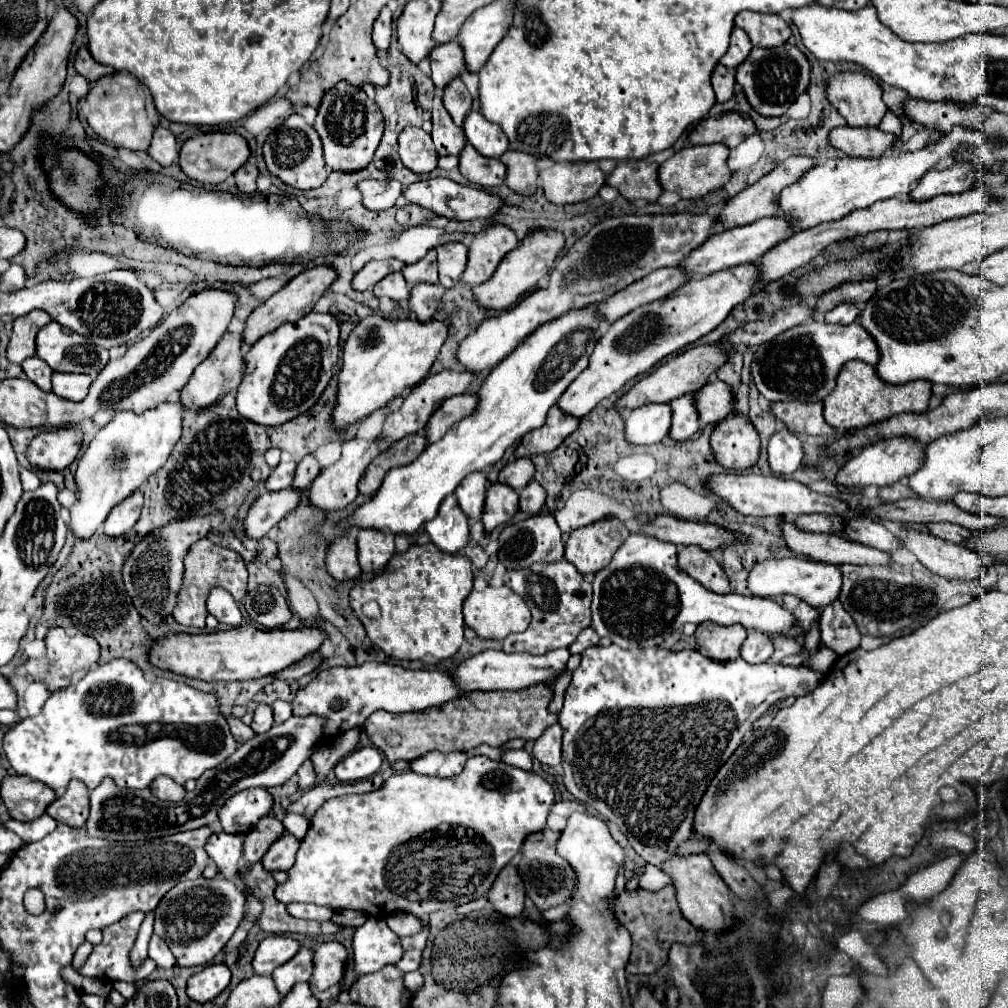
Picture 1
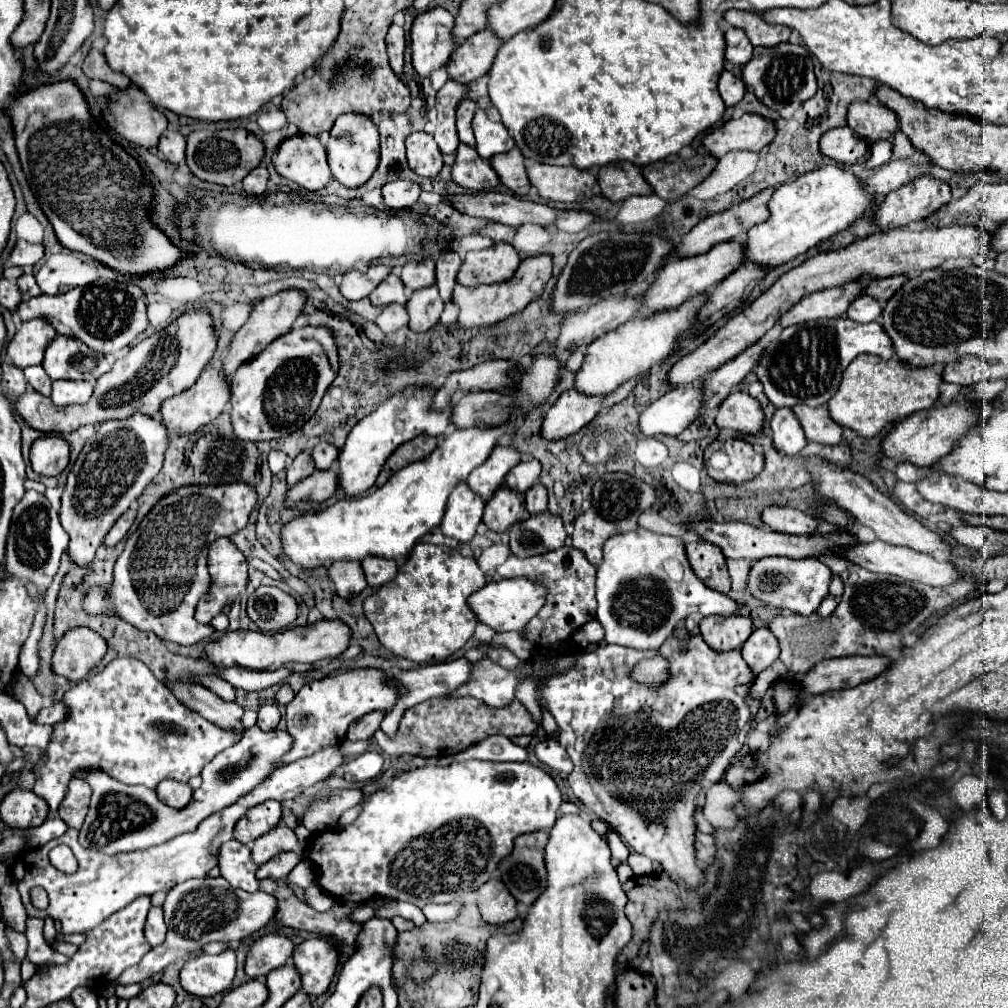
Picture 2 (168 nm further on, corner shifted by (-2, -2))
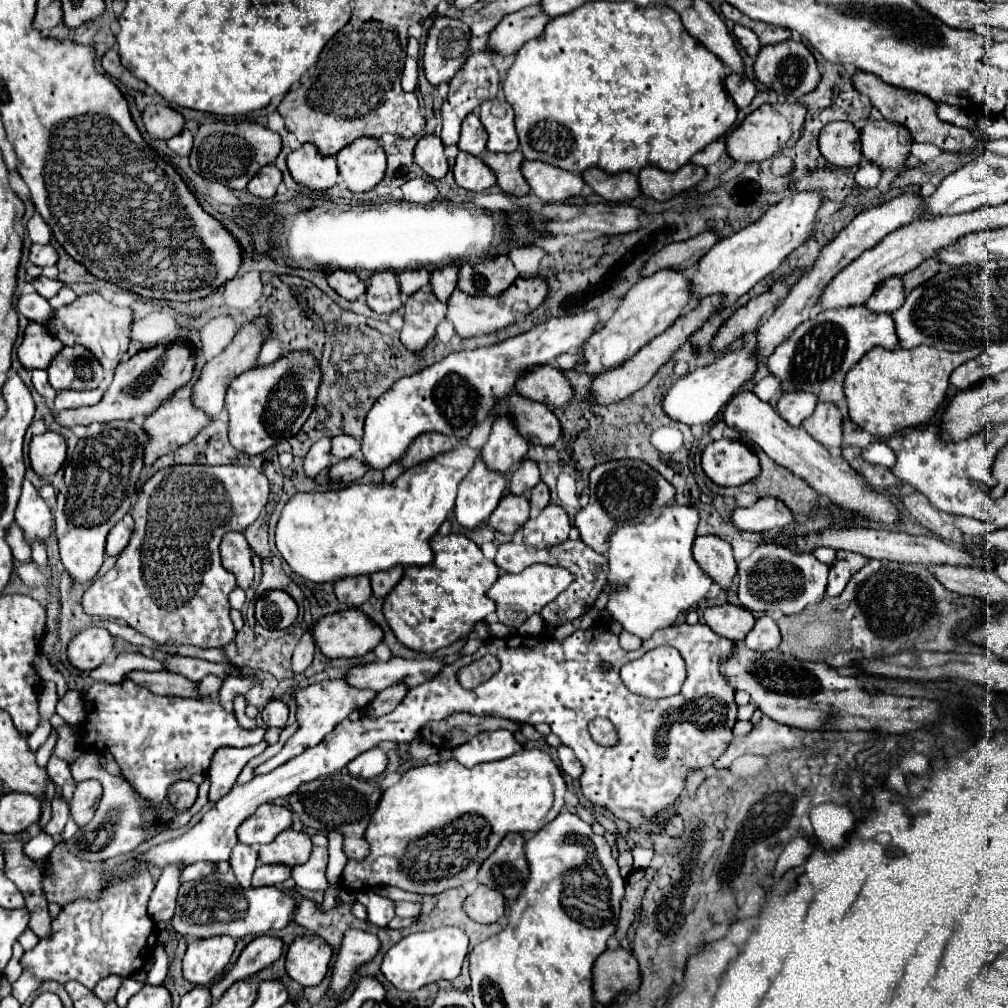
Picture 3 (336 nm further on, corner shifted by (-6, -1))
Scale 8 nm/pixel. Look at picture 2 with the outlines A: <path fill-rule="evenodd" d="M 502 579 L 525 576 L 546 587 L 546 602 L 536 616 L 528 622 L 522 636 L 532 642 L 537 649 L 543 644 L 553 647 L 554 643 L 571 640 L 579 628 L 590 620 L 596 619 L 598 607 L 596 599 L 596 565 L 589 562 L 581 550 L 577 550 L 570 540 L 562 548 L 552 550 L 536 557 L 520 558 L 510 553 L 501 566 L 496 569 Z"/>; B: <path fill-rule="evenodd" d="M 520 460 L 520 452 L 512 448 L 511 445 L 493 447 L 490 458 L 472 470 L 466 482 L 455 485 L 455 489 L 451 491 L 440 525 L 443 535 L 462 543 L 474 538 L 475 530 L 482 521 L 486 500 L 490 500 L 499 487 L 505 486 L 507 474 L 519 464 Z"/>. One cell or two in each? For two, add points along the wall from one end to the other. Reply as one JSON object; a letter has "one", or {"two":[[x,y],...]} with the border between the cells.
{"A":"one","B":{"two":[[467,481],[466,484],[485,500]]}}

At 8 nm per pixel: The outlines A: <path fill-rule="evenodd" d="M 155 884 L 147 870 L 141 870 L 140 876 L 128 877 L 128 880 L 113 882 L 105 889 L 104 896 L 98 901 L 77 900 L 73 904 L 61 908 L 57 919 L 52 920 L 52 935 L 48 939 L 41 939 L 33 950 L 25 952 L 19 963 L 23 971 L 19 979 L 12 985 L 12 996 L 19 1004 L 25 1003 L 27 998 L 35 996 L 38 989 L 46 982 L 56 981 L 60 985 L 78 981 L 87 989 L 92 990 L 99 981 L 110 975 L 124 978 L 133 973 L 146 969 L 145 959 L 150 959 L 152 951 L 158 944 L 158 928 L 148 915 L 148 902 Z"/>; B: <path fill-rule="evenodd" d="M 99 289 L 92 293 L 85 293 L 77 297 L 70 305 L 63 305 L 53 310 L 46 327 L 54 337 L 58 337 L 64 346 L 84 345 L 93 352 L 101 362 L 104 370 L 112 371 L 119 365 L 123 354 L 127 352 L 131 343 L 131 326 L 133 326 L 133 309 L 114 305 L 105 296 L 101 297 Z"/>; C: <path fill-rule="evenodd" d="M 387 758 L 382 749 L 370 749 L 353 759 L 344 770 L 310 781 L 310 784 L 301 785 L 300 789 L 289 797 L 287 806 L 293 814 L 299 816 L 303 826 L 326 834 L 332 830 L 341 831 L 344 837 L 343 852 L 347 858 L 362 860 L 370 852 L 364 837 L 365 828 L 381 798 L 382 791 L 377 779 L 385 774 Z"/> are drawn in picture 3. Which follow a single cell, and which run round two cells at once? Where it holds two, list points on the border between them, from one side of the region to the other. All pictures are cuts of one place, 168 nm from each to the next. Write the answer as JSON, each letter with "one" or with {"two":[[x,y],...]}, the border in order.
{"A":"one","B":"one","C":{"two":[[345,768],[353,776],[376,781]]}}

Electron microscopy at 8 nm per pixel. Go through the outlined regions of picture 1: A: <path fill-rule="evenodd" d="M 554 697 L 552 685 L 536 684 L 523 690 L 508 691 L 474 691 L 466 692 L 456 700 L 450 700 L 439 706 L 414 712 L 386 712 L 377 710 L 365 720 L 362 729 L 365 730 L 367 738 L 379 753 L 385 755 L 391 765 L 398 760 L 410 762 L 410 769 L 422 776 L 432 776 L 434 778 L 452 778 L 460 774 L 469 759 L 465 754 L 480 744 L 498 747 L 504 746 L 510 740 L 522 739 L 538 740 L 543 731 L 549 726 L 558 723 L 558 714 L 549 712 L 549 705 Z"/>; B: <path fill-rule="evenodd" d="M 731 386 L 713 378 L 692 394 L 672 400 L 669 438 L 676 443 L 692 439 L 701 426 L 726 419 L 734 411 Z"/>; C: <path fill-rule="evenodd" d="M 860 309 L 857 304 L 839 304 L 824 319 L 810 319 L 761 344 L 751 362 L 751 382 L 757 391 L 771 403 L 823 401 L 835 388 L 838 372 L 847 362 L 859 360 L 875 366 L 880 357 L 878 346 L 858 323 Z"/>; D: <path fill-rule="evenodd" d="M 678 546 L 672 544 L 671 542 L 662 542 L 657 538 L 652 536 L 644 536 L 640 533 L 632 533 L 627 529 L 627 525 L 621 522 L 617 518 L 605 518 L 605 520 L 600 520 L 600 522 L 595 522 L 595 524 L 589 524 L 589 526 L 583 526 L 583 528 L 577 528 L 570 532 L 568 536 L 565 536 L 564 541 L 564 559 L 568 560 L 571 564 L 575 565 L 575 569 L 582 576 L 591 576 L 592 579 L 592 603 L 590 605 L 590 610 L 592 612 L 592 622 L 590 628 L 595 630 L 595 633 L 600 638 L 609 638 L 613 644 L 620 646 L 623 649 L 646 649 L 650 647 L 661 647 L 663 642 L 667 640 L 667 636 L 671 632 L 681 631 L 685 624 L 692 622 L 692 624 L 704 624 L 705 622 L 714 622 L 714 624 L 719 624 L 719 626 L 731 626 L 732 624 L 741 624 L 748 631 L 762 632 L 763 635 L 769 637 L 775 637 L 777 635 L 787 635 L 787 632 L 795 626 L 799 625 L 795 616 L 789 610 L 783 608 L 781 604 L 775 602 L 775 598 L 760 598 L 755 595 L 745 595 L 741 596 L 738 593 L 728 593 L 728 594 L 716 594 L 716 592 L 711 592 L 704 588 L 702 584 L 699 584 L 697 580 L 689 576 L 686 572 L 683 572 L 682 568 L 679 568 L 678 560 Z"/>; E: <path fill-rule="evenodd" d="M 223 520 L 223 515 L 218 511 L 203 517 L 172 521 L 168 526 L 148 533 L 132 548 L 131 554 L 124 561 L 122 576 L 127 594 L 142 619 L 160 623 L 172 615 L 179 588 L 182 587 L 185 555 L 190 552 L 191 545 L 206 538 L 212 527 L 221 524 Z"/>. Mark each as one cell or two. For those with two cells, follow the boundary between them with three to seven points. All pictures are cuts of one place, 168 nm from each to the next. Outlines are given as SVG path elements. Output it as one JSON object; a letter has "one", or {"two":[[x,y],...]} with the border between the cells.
{"A":{"two":[[464,753],[457,750],[447,752],[431,750],[410,762]]},"B":{"two":[[692,394],[697,410],[698,422],[701,425]]},"C":{"two":[[824,319],[825,322],[834,324],[847,324],[855,320],[857,321]]},"D":{"two":[[631,532],[613,553],[610,561],[591,576]]},"E":"one"}

